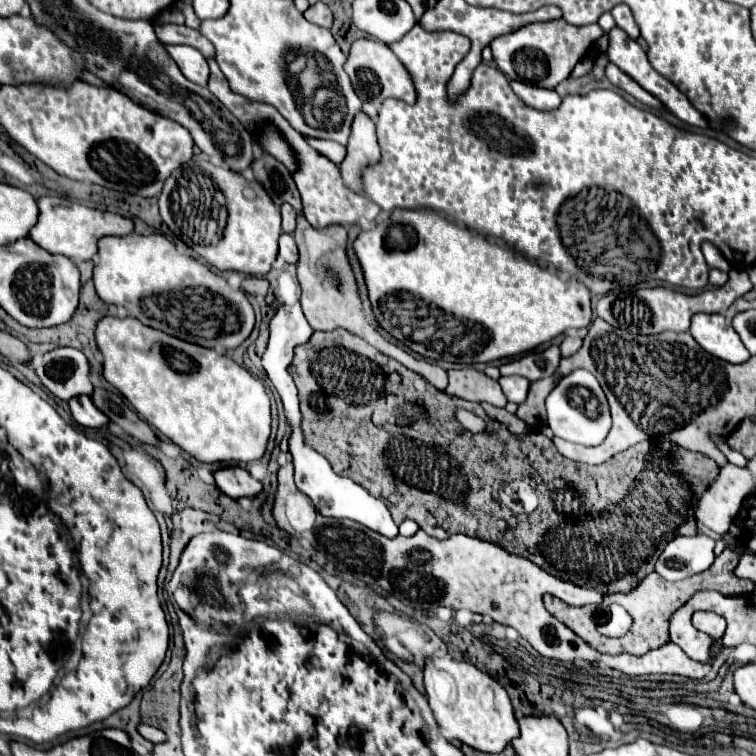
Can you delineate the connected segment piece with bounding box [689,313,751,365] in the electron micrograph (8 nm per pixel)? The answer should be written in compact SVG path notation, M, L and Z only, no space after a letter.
M693 315L689 333L707 353L717 359L739 365L751 357L745 345L741 345L735 329L723 315Z

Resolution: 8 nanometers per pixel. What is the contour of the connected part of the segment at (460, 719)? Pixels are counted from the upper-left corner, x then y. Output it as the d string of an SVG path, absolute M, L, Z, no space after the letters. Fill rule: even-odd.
M425 657L423 685L437 725L453 739L483 753L501 753L505 745L517 737L519 725L515 721L507 691L469 661L455 661L451 657Z

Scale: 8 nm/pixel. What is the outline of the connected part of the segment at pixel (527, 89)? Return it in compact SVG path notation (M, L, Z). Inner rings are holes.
M511 81L511 87L529 107L539 109L539 111L551 111L551 109L559 107L559 103L561 103L561 97L555 91L549 91L549 89L523 85L519 81Z

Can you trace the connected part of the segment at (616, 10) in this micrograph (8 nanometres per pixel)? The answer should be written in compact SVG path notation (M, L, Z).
M617 5L617 7L613 7L613 9L611 9L611 15L613 15L617 27L623 29L631 39L637 39L637 37L639 37L639 27L637 27L637 23L635 23L635 19L633 19L633 15L631 15L631 9L629 9L627 5Z

